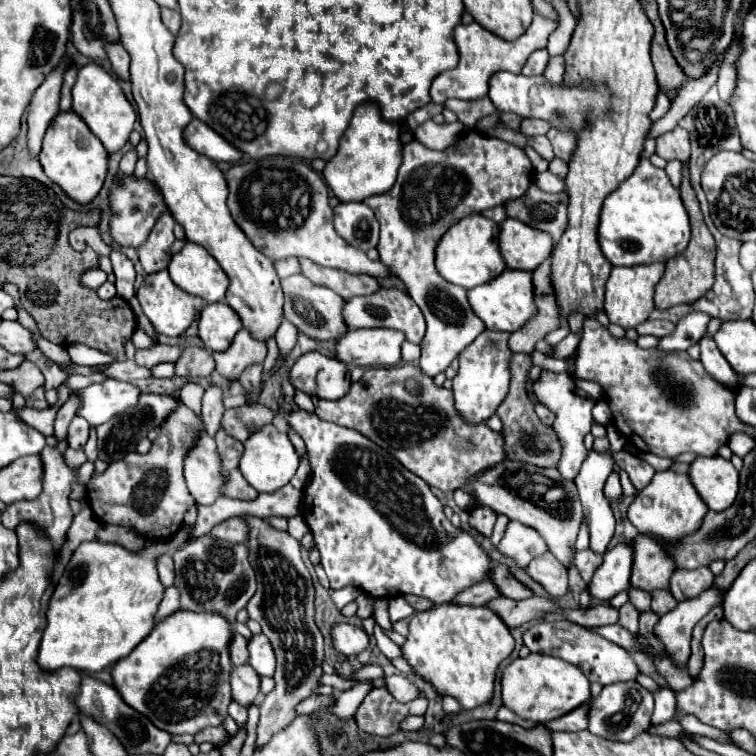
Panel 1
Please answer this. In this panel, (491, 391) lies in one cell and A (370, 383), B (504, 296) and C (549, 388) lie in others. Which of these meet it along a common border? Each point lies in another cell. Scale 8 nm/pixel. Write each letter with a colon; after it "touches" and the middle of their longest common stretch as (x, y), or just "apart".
A: touches (459, 415)
B: touches (497, 330)
C: apart

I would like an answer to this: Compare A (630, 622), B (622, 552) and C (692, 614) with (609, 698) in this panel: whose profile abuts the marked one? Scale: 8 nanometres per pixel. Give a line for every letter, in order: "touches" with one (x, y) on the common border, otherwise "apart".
A: apart
B: apart
C: apart

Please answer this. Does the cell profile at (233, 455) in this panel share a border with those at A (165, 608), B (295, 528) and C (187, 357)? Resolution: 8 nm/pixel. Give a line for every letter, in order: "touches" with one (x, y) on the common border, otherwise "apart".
A: apart
B: apart
C: apart

